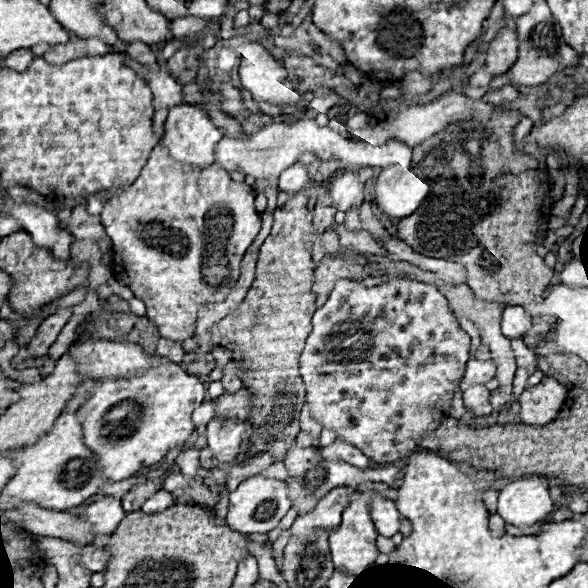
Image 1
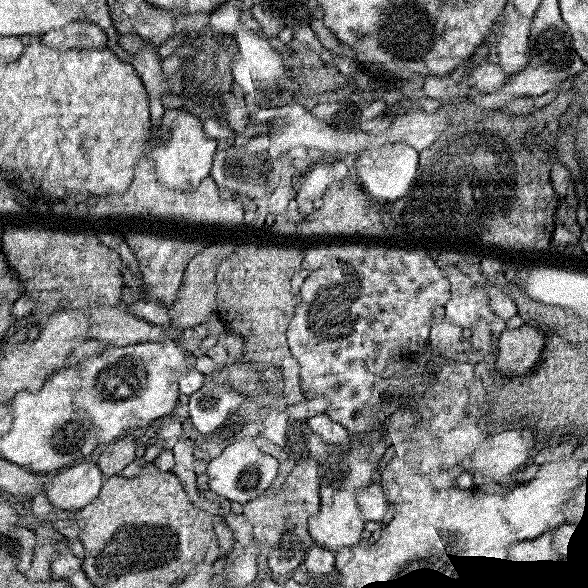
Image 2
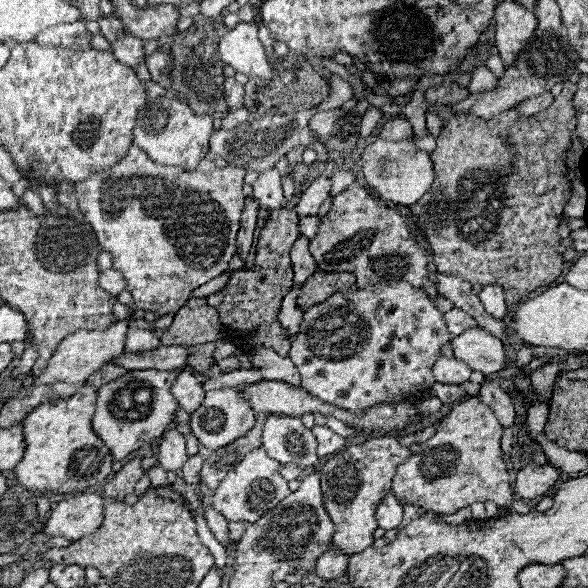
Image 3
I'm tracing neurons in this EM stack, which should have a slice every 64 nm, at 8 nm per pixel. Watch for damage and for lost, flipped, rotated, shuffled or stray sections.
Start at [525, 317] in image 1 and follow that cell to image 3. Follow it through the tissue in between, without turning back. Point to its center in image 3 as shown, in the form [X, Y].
[493, 297]

